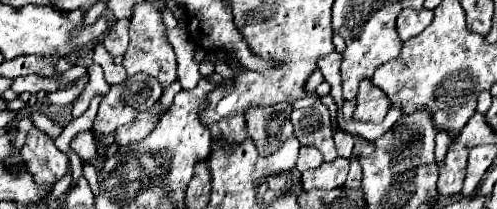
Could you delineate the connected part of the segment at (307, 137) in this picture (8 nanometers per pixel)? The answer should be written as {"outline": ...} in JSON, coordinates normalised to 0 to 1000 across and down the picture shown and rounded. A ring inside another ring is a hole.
{"outline":[[[646,483],[614,522],[594,522],[586,541],[586,589],[594,608],[594,656],[606,694],[634,694],[650,732],[654,770],[670,770],[678,751],[662,522]]]}

